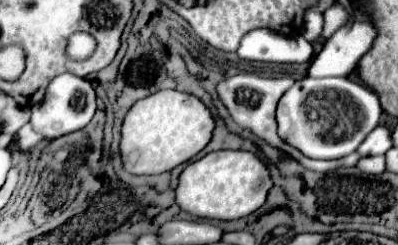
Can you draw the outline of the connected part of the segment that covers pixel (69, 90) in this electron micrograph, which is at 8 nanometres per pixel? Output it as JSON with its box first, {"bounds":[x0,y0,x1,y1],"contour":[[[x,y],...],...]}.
{"bounds":[31,73,97,139],"contour":[[[61,73],[59,77],[55,77],[49,83],[45,99],[33,107],[31,125],[45,139],[55,139],[55,137],[83,129],[91,121],[95,109],[97,109],[95,107],[95,91],[93,91],[91,83],[73,73]]]}

